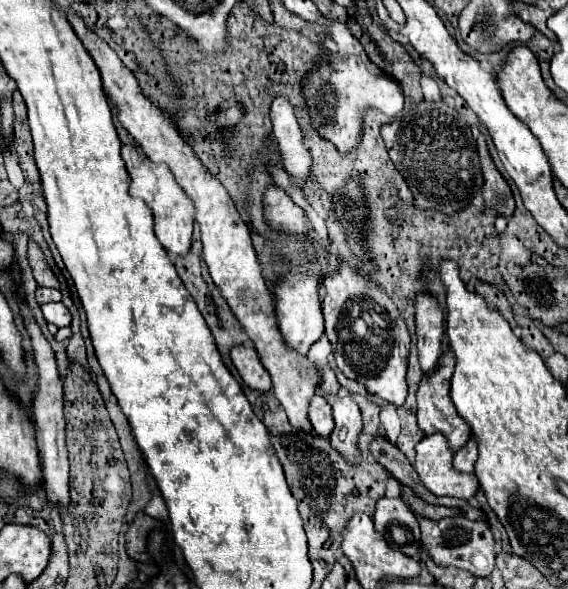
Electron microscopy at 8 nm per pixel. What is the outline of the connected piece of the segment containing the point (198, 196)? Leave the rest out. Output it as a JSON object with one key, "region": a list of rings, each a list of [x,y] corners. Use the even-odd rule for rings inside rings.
{"region":[[[67,16],[69,22],[75,26],[75,32],[83,40],[87,52],[95,60],[101,78],[103,78],[103,88],[109,98],[109,102],[119,108],[119,122],[125,126],[125,130],[137,140],[137,144],[143,148],[147,158],[151,162],[165,162],[175,176],[177,184],[187,190],[195,204],[195,220],[201,226],[201,240],[203,240],[203,260],[209,266],[213,282],[221,288],[223,298],[231,306],[233,314],[237,320],[243,324],[247,330],[249,338],[255,342],[255,348],[259,352],[261,362],[267,366],[267,372],[271,374],[273,380],[273,396],[281,402],[285,408],[289,422],[295,428],[301,428],[303,432],[315,436],[313,426],[307,416],[307,408],[311,398],[315,396],[317,386],[323,380],[321,370],[307,360],[307,356],[299,354],[291,346],[287,346],[285,338],[279,332],[279,324],[275,318],[275,304],[271,292],[267,292],[265,278],[261,274],[261,266],[257,262],[255,250],[249,242],[249,228],[241,214],[237,212],[233,200],[229,198],[227,190],[219,180],[211,176],[211,172],[201,164],[201,160],[195,156],[191,146],[177,134],[177,130],[171,126],[171,122],[141,94],[141,88],[137,86],[137,80],[133,74],[123,66],[119,56],[105,44],[101,42],[79,16]]]}

